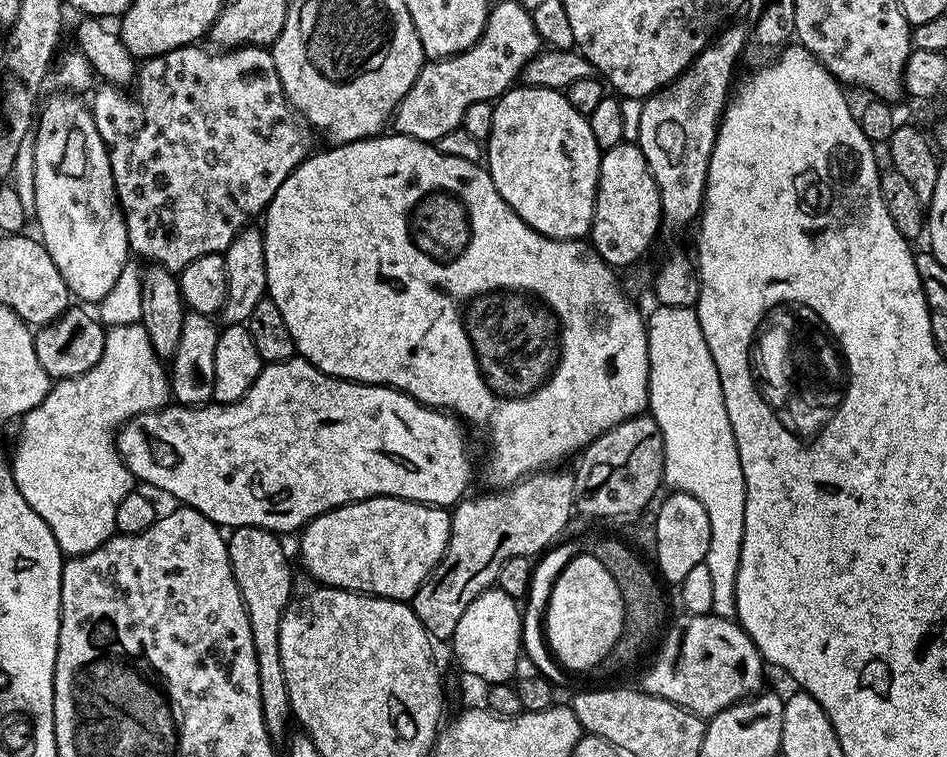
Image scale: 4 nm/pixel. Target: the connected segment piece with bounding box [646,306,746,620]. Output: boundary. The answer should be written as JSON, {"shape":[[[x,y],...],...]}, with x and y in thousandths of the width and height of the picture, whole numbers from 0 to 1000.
{"shape":[[[693,404],[693,408],[687,413],[686,411],[682,417],[682,427],[684,429],[684,461],[686,462],[686,499],[684,501],[684,538],[683,543],[695,557],[695,563],[699,568],[699,584],[701,585],[701,633],[700,638],[704,641],[709,649],[723,650],[729,653],[733,658],[737,658],[737,663],[741,663],[741,670],[746,672],[746,684],[750,684],[750,727],[746,727],[746,737],[743,745],[750,753],[750,790],[752,791],[752,807],[751,812],[761,814],[768,819],[774,818],[777,811],[777,770],[779,769],[779,748],[781,746],[781,738],[784,737],[784,711],[786,709],[786,701],[788,700],[788,642],[786,641],[786,627],[784,626],[784,610],[779,605],[779,589],[775,584],[775,568],[771,563],[771,552],[767,547],[767,531],[762,526],[762,505],[758,499],[758,483],[754,483],[754,473],[750,468],[750,457],[746,457],[746,441],[741,441],[741,431],[737,425],[735,419],[734,407],[717,407],[716,404]]]}

